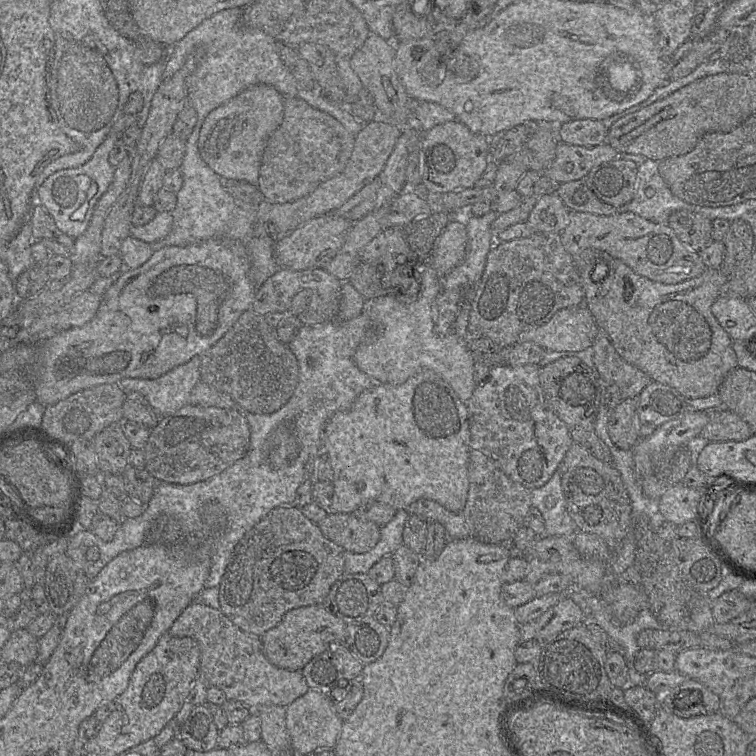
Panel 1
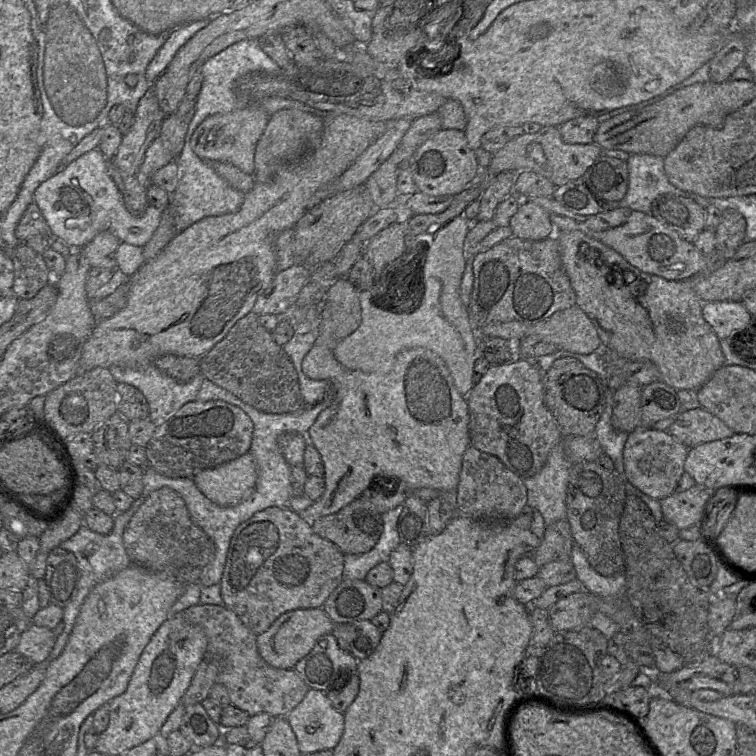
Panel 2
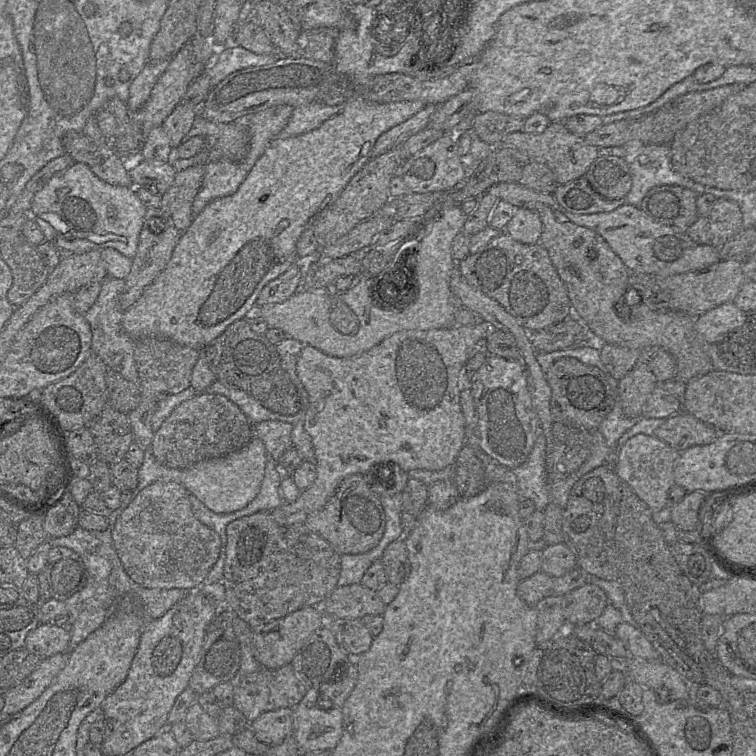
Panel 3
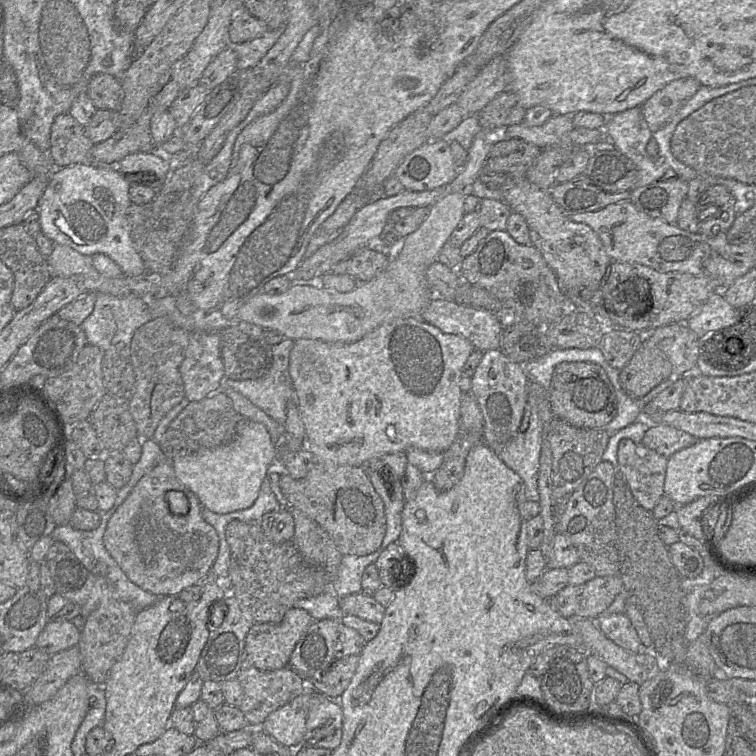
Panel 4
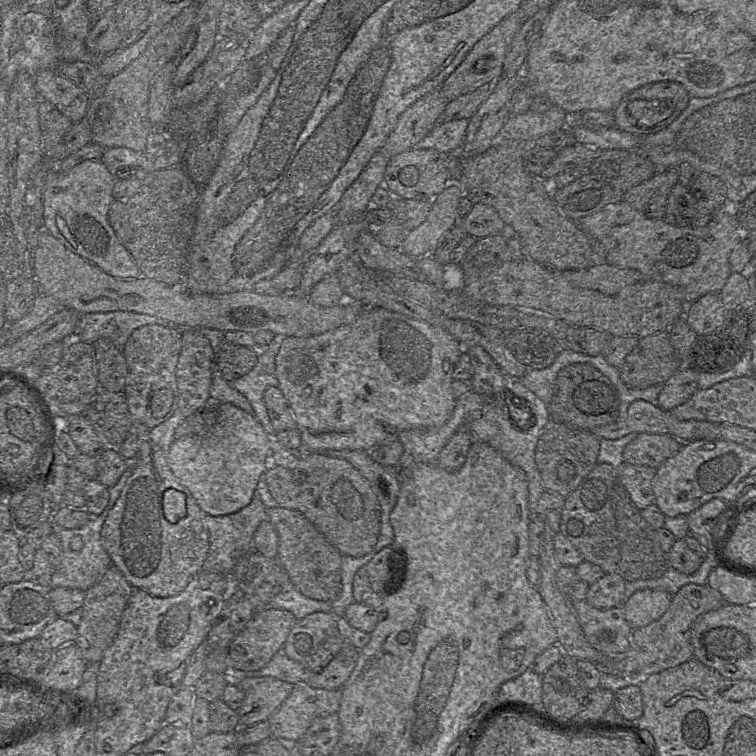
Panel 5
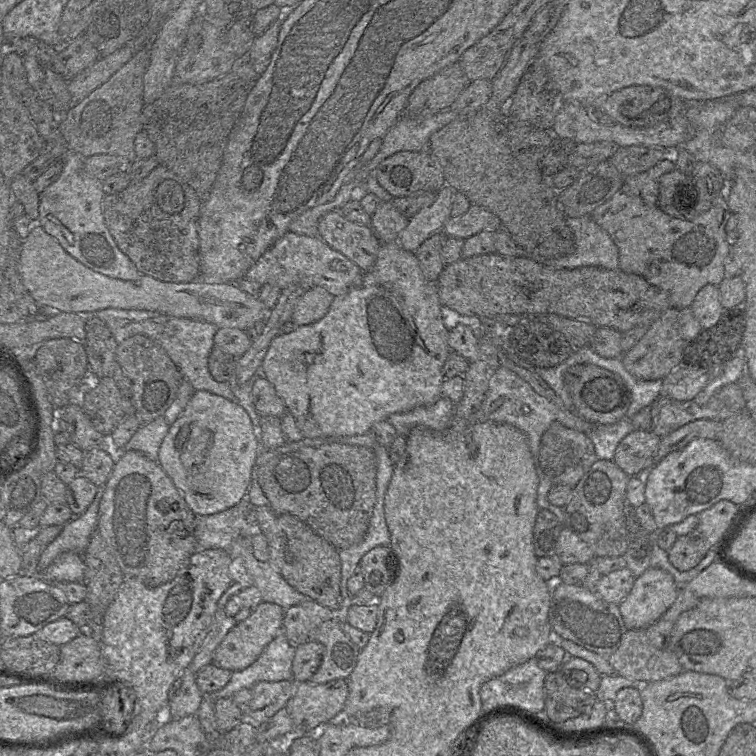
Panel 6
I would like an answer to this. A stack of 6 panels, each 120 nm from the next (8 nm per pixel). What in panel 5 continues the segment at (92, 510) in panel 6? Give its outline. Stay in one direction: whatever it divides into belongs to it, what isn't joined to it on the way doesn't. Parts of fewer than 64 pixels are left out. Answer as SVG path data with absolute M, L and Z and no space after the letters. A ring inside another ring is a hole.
M127 462L127 469L121 475L118 482L111 487L108 506L106 509L99 515L91 516L90 520L88 520L87 523L80 528L66 529L63 527L56 527L54 525L54 532L58 535L62 544L62 561L54 569L51 577L50 587L65 587L71 589L79 589L85 592L91 586L98 583L107 568L112 565L111 558L107 554L102 544L100 531L109 510L117 501L127 479L131 474L131 462ZM75 536L79 536L83 540L83 548L80 551L73 551L70 548L70 542Z

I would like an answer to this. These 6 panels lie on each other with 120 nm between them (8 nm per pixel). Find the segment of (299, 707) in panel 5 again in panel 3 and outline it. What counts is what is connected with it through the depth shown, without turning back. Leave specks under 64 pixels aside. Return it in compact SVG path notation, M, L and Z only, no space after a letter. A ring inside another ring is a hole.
M280 708L262 713L249 723L256 738L268 746L280 744L293 735L293 708Z

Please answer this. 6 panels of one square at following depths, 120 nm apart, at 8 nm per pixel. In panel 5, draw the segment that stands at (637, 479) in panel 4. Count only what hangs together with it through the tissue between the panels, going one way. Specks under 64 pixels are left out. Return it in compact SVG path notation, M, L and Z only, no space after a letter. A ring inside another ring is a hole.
M624 464L618 471L618 481L628 491L632 502L639 510L643 510L655 502L652 480L656 468Z

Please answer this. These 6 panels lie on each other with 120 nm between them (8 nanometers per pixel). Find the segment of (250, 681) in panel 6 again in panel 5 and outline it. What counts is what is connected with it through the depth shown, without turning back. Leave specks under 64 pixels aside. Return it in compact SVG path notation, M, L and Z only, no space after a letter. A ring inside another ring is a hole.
M283 649L278 651L260 670L246 672L244 674L234 674L236 674L236 676L247 677L271 676L293 685L300 681L306 681L308 678L307 667L290 659Z

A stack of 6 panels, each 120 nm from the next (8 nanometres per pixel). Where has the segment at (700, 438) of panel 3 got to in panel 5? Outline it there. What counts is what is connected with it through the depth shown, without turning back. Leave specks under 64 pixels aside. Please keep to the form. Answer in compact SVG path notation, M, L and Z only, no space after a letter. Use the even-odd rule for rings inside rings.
M639 433L623 451L624 464L657 468L666 459L676 454L682 441L666 434Z

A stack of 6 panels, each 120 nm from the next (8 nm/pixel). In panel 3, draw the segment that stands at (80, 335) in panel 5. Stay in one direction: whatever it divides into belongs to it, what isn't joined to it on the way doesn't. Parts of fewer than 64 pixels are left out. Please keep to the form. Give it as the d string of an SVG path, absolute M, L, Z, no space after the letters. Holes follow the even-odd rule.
M107 276L101 284L96 301L84 314L92 333L91 351L102 359L107 368L117 371L126 380L139 387L139 376L134 359L135 339L124 331L122 318L125 311L119 309L119 296L125 288L125 280Z

